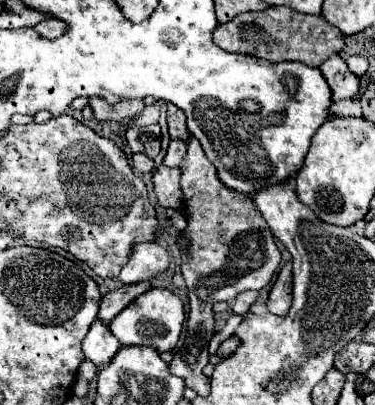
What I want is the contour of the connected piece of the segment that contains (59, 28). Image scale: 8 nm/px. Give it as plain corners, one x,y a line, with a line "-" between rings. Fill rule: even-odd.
44,19
40,21
36,27
34,27
42,37
48,37
48,39
56,39
60,37
64,31
66,31
66,25
58,19

